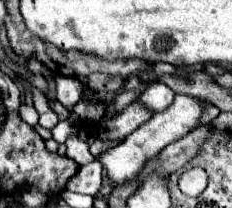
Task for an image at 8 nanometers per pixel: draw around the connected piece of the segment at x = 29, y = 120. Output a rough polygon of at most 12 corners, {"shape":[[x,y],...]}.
{"shape":[[21,105],[19,117],[31,127],[37,125],[33,105]]}

